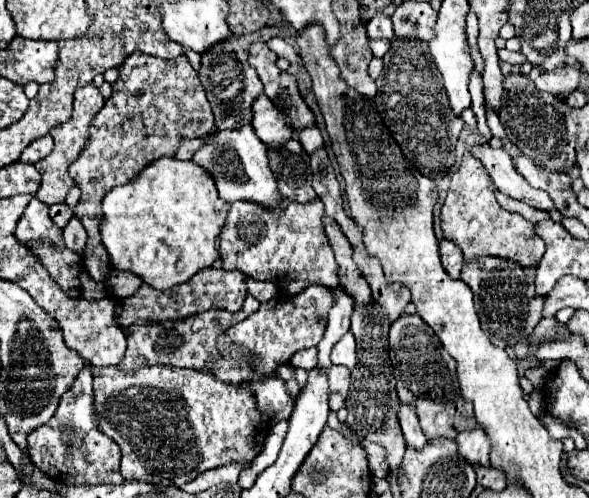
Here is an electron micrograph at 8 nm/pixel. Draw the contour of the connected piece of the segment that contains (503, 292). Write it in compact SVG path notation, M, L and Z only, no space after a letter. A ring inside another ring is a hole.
M480 258L478 264L464 264L462 280L474 292L474 304L480 316L480 324L484 334L490 338L494 346L512 348L524 338L526 314L528 314L528 298L526 298L526 274L524 268L516 262L502 258Z

